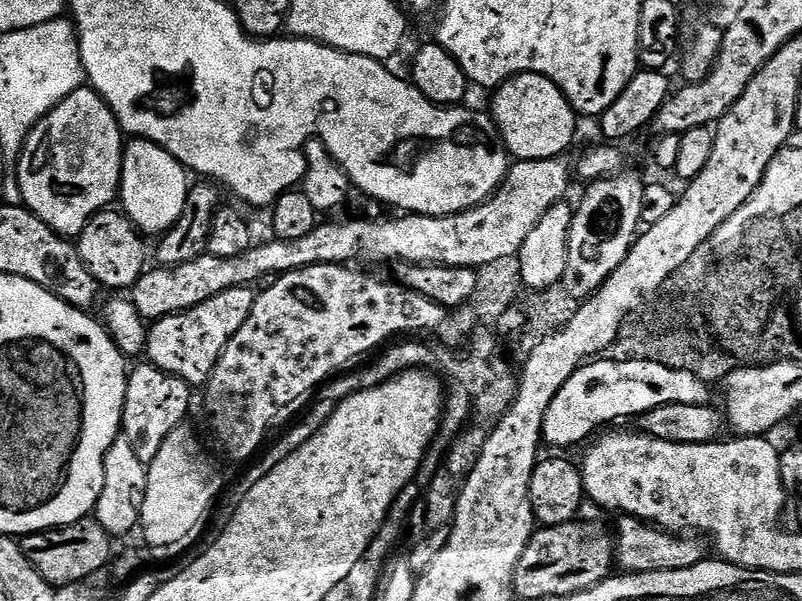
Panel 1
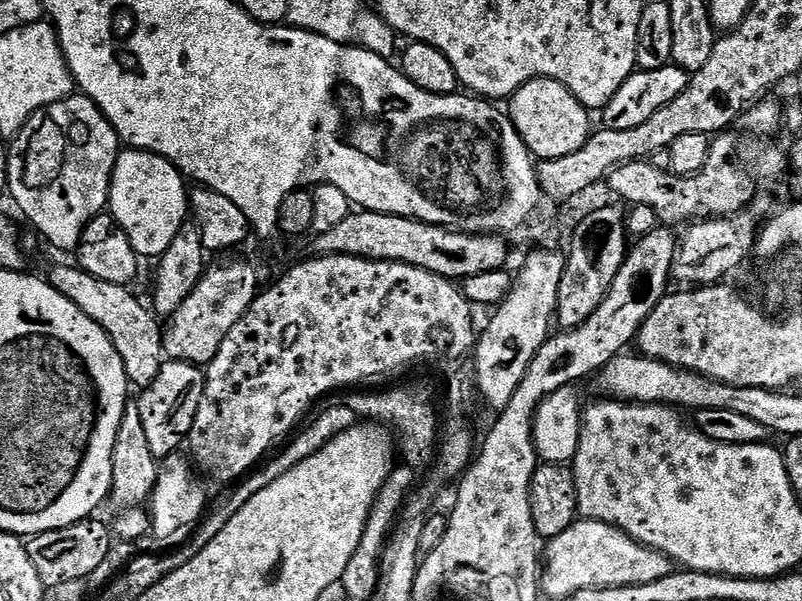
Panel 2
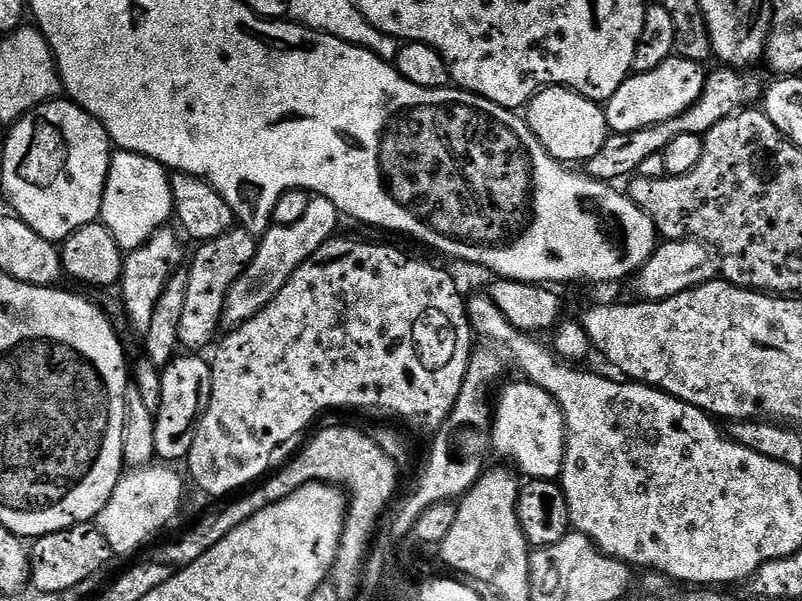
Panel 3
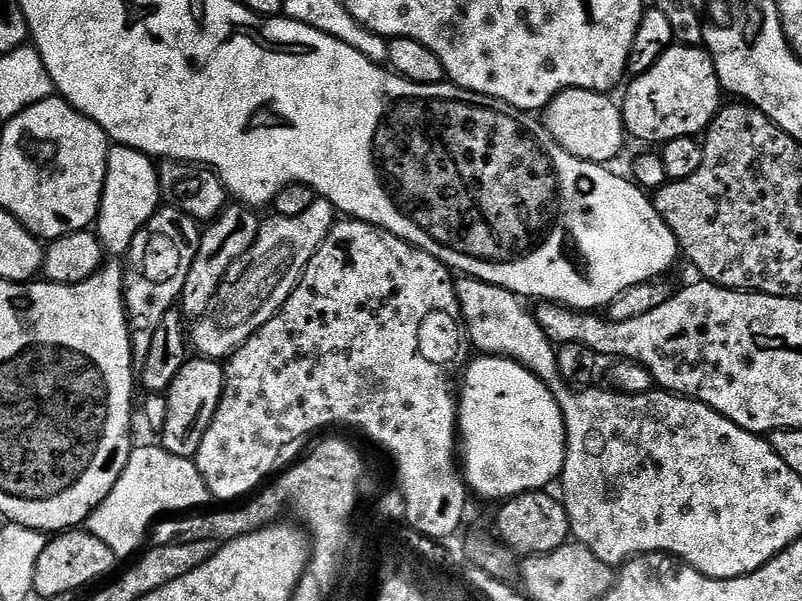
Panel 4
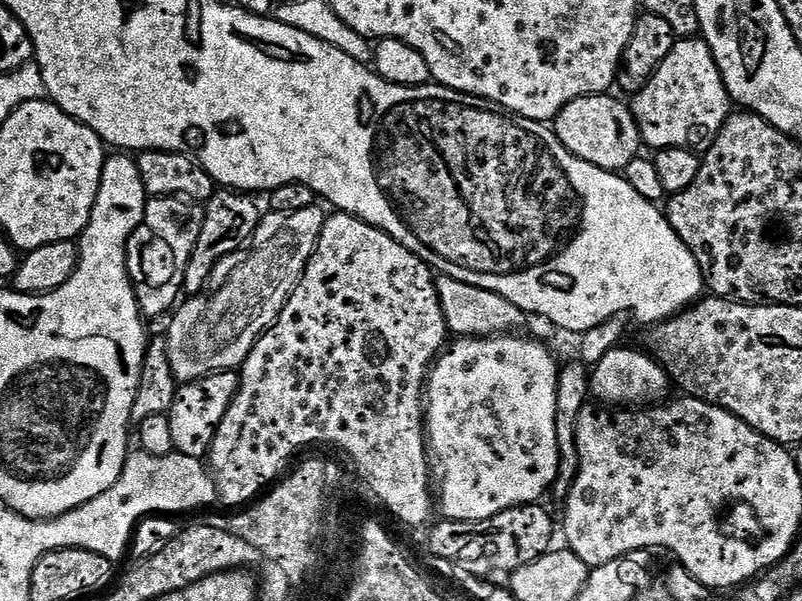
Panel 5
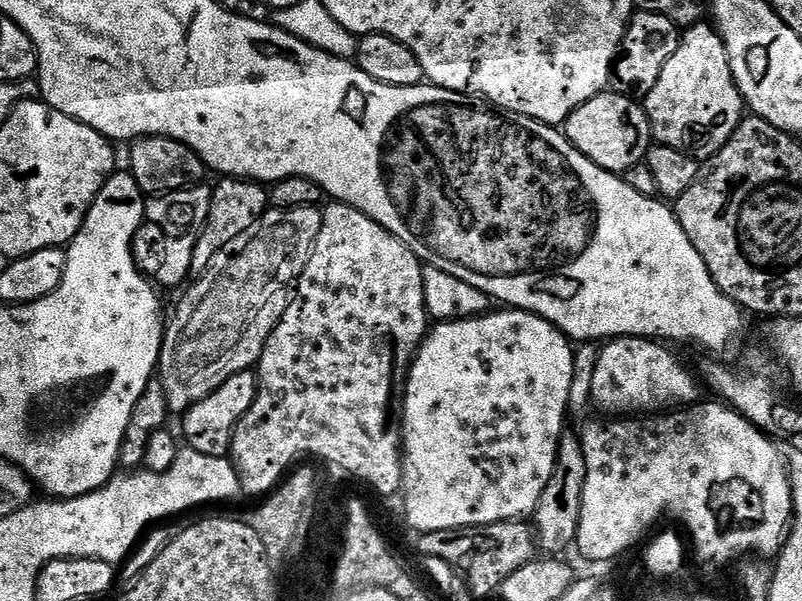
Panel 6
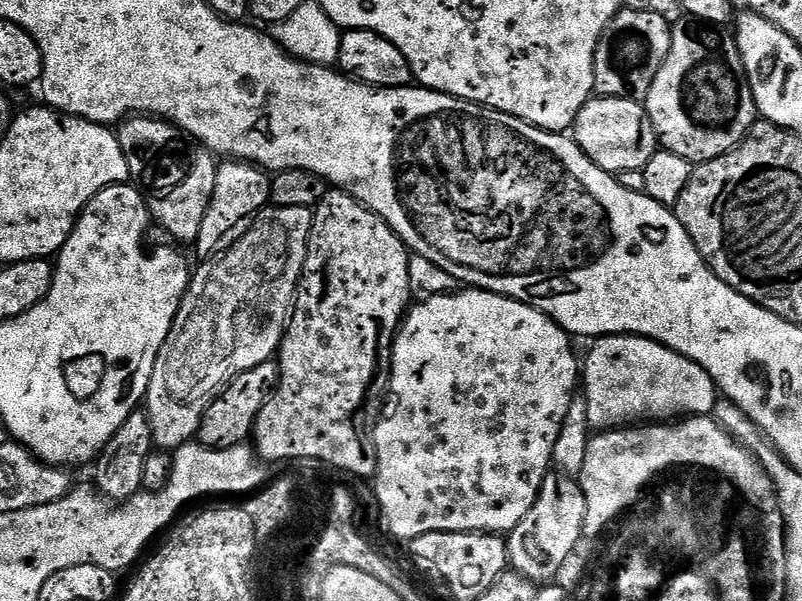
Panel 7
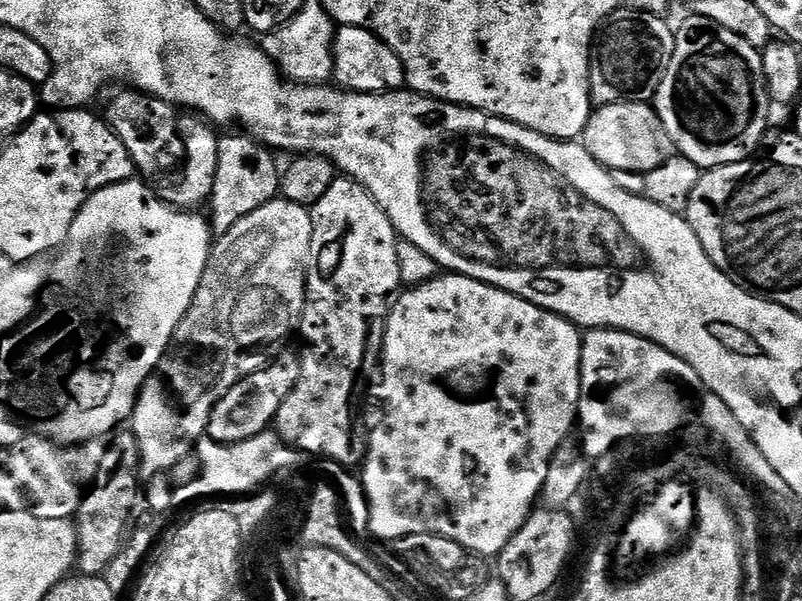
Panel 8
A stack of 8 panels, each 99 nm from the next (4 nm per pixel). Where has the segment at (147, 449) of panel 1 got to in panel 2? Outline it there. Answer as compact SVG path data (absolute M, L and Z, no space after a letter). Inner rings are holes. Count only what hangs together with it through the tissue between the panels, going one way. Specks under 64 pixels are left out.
M168 360L161 366L154 382L139 393L137 404L147 445L157 461L167 461L169 456L177 455L187 441L190 430L194 426L194 414L198 414L198 405L204 393L203 367L187 364L181 360Z

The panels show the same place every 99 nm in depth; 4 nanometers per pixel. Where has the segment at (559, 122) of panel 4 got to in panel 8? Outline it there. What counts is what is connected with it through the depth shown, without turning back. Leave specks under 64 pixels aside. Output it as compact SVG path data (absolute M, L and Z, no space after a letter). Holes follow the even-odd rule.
M651 103L597 107L584 127L582 143L598 163L612 172L649 172L662 166L673 151L672 139L666 134Z

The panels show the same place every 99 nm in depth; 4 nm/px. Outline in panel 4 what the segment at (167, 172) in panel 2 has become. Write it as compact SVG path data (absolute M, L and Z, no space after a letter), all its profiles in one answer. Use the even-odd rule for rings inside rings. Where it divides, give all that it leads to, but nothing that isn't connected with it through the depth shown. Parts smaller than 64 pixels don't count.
M109 147L108 173L104 179L104 193L100 199L100 215L94 221L95 227L102 233L105 245L131 245L132 241L141 235L148 219L161 207L157 171L153 157L147 156L146 153L133 148Z

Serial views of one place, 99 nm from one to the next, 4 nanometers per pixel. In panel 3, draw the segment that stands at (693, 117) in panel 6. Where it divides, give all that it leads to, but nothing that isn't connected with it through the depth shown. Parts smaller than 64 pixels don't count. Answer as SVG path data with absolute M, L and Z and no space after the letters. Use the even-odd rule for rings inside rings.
M675 54L654 70L629 76L606 102L604 117L609 129L612 132L633 132L662 122L670 122L670 118L678 118L678 114L682 114L690 106L694 106L694 102L698 102L705 79L704 64L690 62Z

